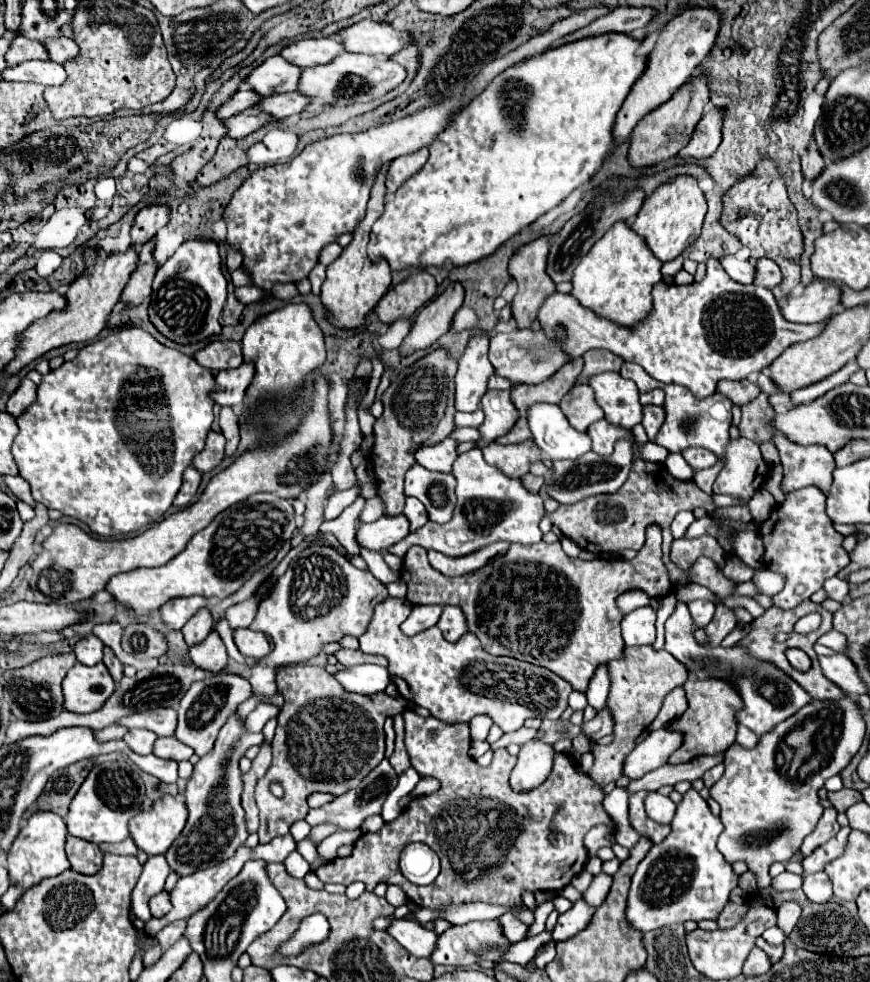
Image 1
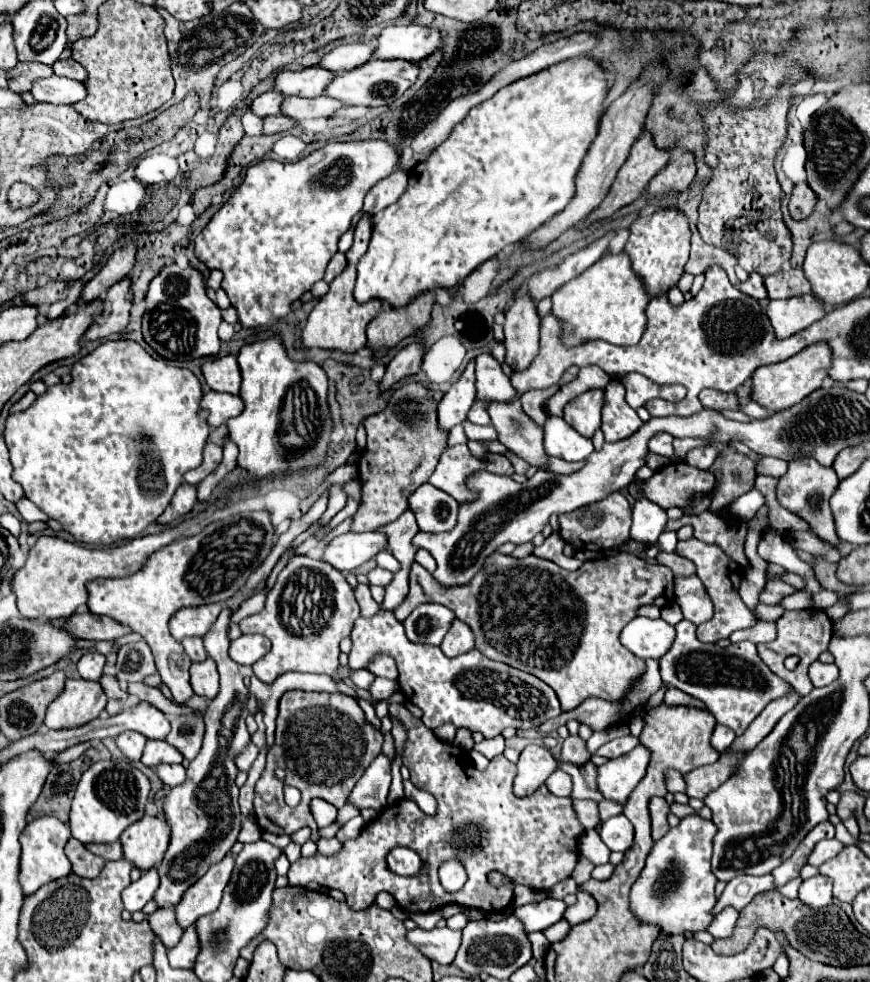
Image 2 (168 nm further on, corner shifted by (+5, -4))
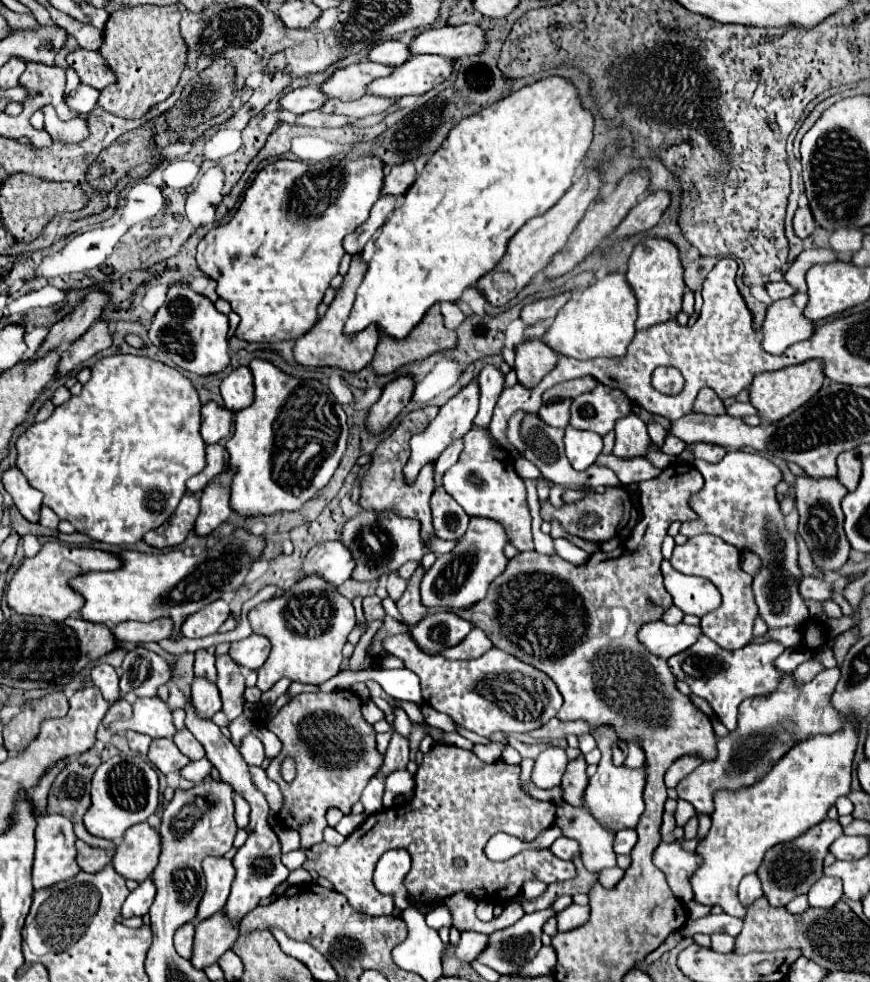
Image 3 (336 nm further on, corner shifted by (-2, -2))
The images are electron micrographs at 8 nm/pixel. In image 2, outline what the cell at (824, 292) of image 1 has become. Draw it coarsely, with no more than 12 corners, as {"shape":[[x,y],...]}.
{"shape":[[811,294],[771,300],[765,314],[785,340],[821,320]]}

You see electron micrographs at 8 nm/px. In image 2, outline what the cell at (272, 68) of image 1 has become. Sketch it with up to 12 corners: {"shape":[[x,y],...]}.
{"shape":[[325,68],[279,72],[275,90],[317,98],[335,78]]}

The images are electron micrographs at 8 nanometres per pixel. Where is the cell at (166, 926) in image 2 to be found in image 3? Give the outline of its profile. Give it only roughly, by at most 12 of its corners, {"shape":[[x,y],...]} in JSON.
{"shape":[[182,924],[174,934],[176,952],[190,958],[194,924]]}

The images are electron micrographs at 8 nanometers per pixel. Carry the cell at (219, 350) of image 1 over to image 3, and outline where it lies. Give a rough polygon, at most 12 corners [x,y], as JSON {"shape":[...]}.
{"shape":[[234,368],[220,384],[224,406],[242,410],[254,400],[252,372]]}

